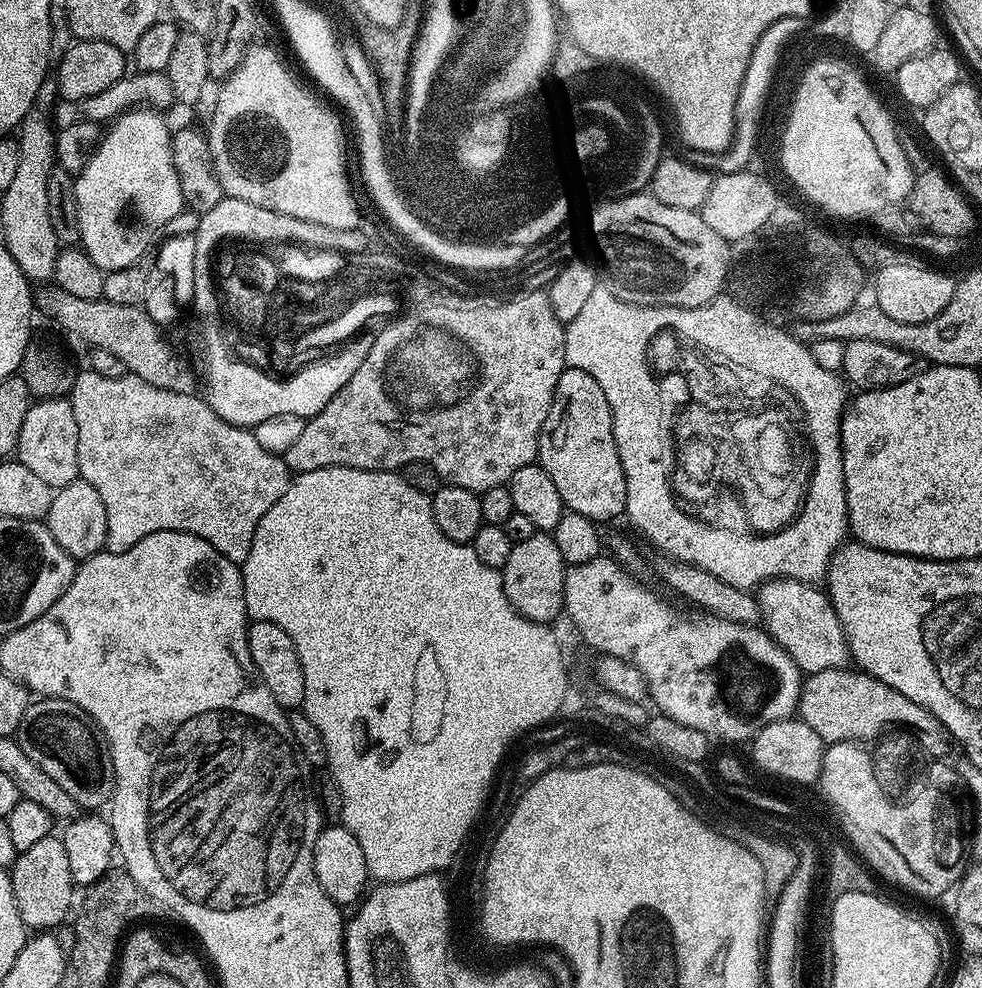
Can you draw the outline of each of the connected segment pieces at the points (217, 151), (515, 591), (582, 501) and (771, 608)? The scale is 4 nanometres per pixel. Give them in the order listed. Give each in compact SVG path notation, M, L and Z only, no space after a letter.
M259 44L249 48L240 65L219 85L212 121L206 127L212 168L225 197L254 202L254 206L266 206L266 210L278 210L278 214L290 214L290 218L304 218L306 222L318 222L318 226L330 226L334 230L360 228L356 196L344 184L343 172L349 165L340 168L346 162L346 150L338 142L336 125L330 118L332 112L327 107L324 109L288 73L274 49Z
M537 534L526 542L512 545L510 558L502 569L506 598L528 620L551 625L564 612L564 574L566 565L551 534Z
M565 367L562 378L554 390L554 402L550 402L550 414L540 431L540 450L538 462L550 474L558 494L562 494L565 509L577 512L597 522L612 520L615 516L623 517L626 506L626 474L618 458L618 446L614 442L614 426L610 414L610 402L602 394L602 386L586 374L581 368Z
M794 578L767 580L758 589L760 619L772 641L800 667L801 673L811 674L843 668L849 663L848 640L844 637L842 622L828 600L827 591L816 584L807 584Z

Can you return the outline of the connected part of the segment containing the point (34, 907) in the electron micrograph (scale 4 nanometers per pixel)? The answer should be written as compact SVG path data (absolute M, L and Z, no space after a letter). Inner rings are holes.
M59 835L41 838L30 850L19 853L10 869L14 886L14 902L18 902L18 914L22 914L24 927L29 930L56 930L73 911L72 875L66 846ZM72 908L72 909L71 909Z

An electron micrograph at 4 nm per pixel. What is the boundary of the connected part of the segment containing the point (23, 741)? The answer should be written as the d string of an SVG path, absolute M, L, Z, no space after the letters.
M47 698L33 699L28 705L26 714L22 714L22 722L14 738L22 746L22 750L26 750L26 758L38 762L38 766L42 766L42 770L46 770L46 774L50 774L50 778L54 778L54 782L58 782L58 786L62 786L62 790L66 790L66 794L70 794L70 798L74 798L74 802L78 802L81 809L100 810L103 804L105 807L111 801L112 792L116 788L116 775L108 743L100 728L90 718L90 714L74 706L74 702Z

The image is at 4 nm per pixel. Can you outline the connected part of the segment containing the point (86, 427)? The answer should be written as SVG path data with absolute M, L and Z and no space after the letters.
M90 370L83 371L75 373L70 391L74 422L78 422L79 479L90 482L90 486L94 486L94 490L98 490L98 495L102 497L102 506L106 506L108 525L104 548L110 552L125 552L150 534L185 532L210 542L210 546L214 546L214 550L218 550L218 554L222 554L230 562L243 565L246 554L250 554L250 542L254 542L254 530L258 522L262 522L262 514L266 514L266 510L270 510L270 506L274 506L274 502L278 502L278 498L282 498L282 494L286 494L288 489L290 473L283 455L276 453L275 456L270 449L263 448L255 431L239 428L218 418L218 414L214 414L214 410L203 395L162 390L158 386L150 386L150 382L142 382L142 378L131 374L126 374L122 378L102 378L102 374L94 374Z

